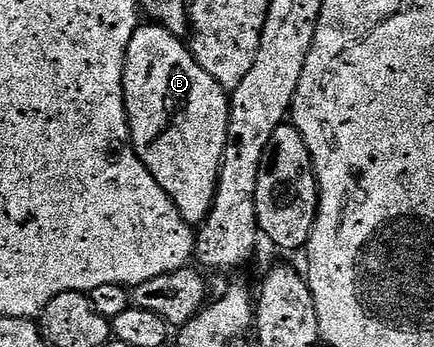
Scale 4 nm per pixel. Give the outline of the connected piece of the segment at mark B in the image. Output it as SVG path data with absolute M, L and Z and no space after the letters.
M155 22L149 23L147 26L149 28L137 27L136 32L130 38L130 46L126 50L126 62L124 63L124 105L128 115L128 129L132 135L132 145L136 151L136 156L142 158L146 170L150 170L150 174L154 174L158 186L162 186L162 190L166 190L166 194L174 202L174 206L178 206L178 214L182 214L182 218L188 224L199 226L210 214L212 203L216 197L216 183L220 177L220 164L224 160L224 151L228 141L230 96L217 80L210 78L210 74L206 74L206 70L202 70L202 66L198 66L198 62L192 57L189 45L181 37L175 36L173 32L160 27Z

